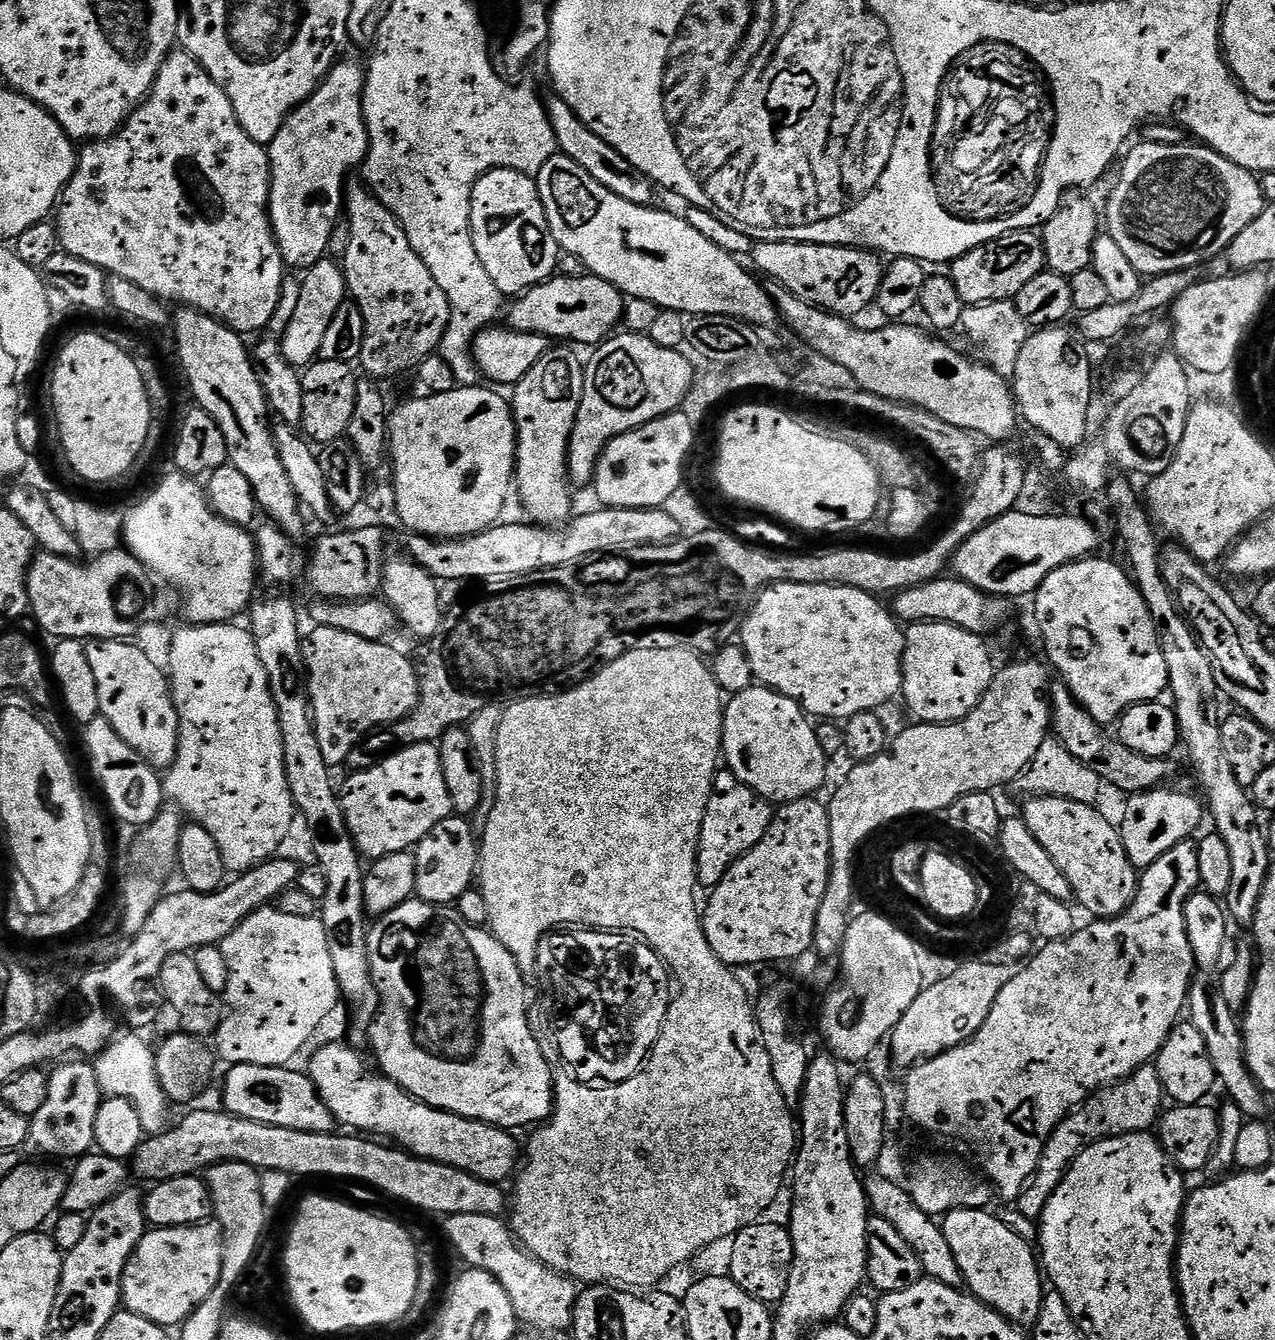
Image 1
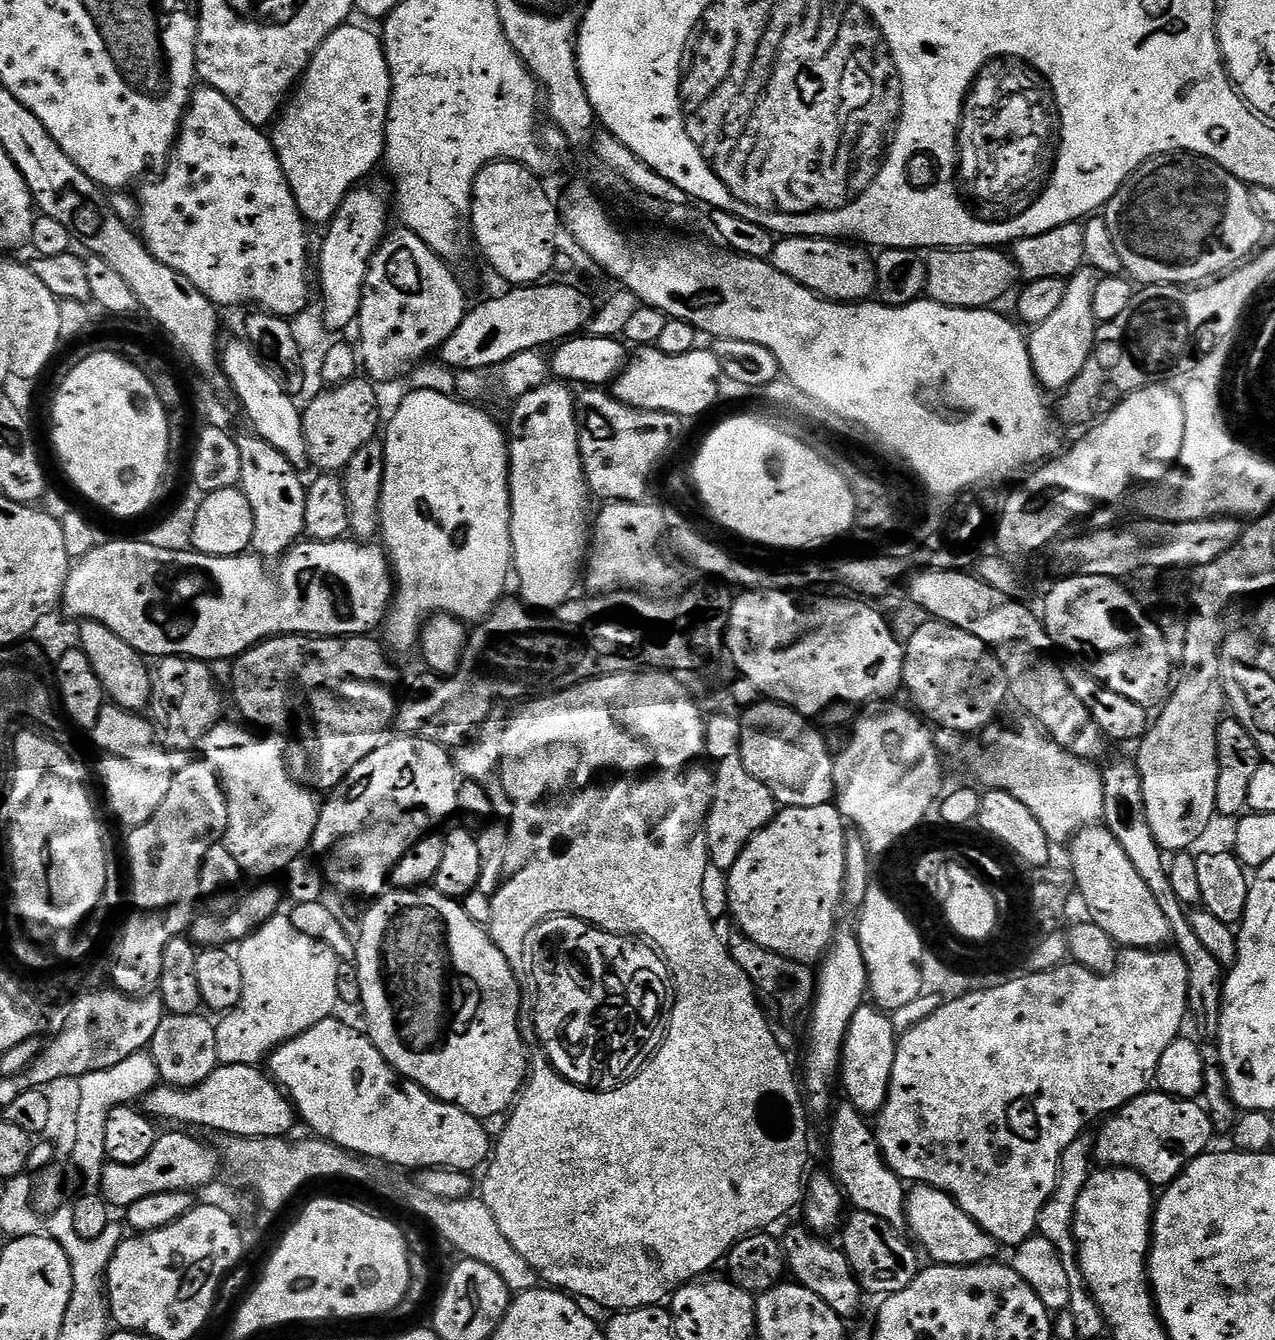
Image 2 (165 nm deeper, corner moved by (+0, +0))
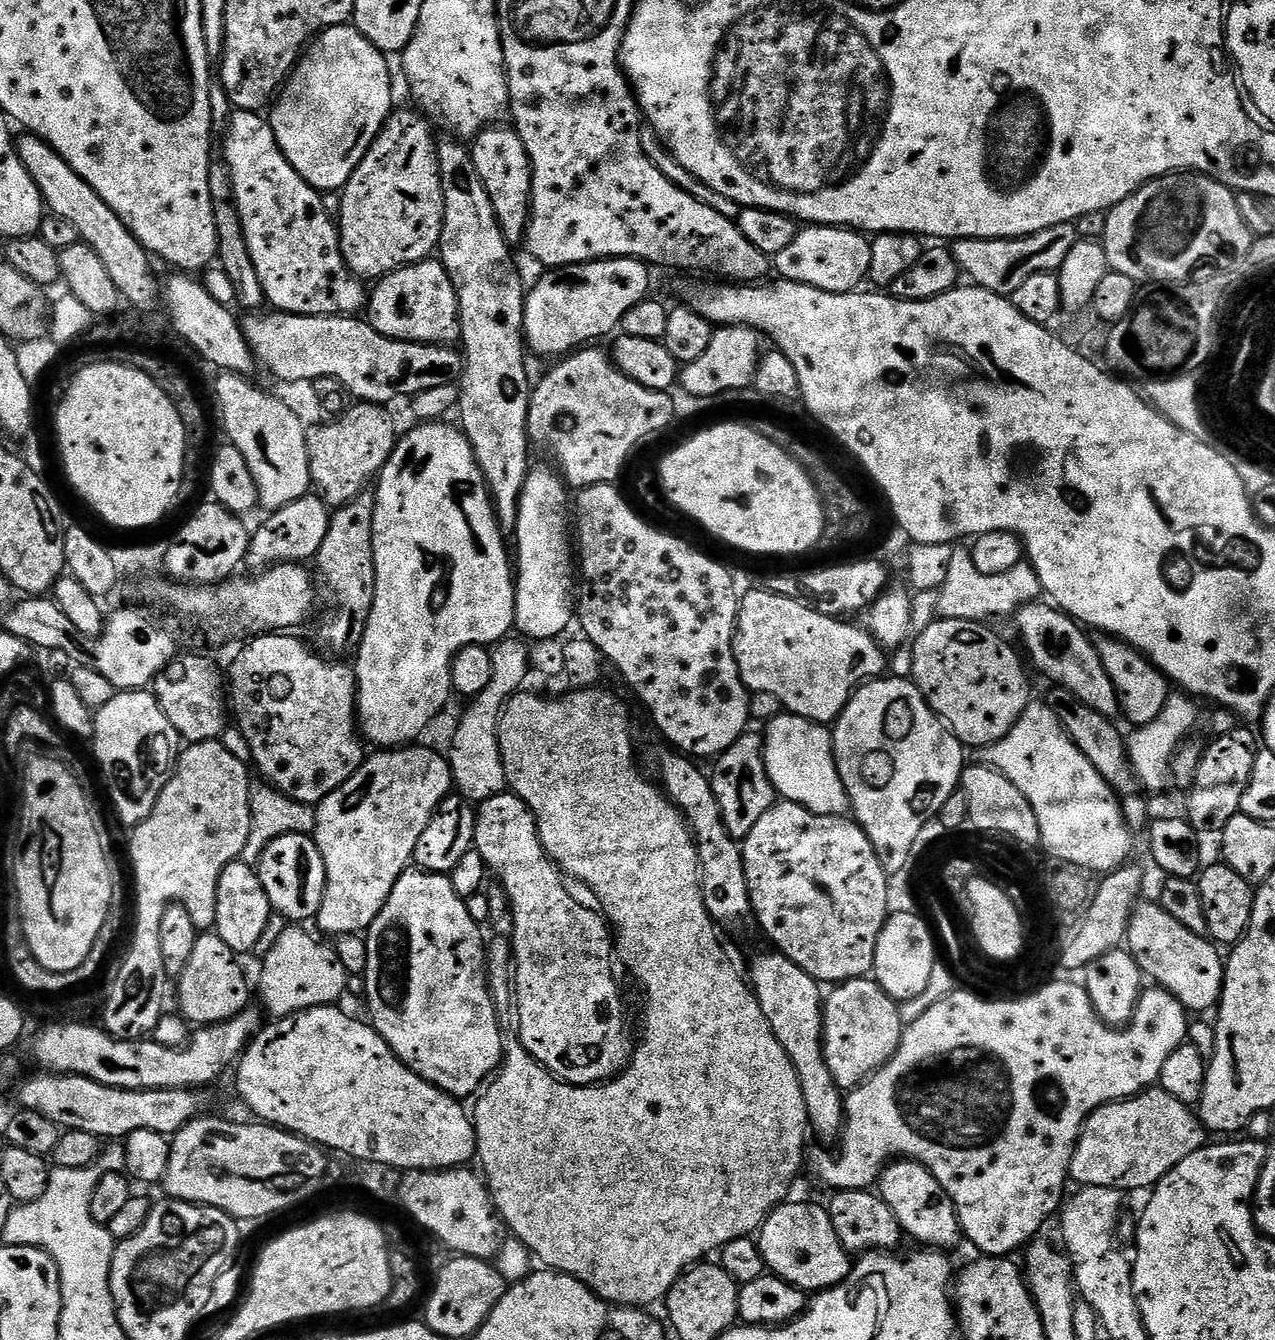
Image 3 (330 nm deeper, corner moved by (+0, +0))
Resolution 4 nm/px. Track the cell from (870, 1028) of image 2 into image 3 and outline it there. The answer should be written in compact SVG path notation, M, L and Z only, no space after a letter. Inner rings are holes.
M872 978L845 980L835 985L827 993L824 1001L824 1057L826 1066L830 1066L830 1074L834 1074L834 1082L841 1090L851 1090L863 1084L873 1076L898 1050L900 1039L904 1036L905 1025L900 1021L900 1004L886 994Z

